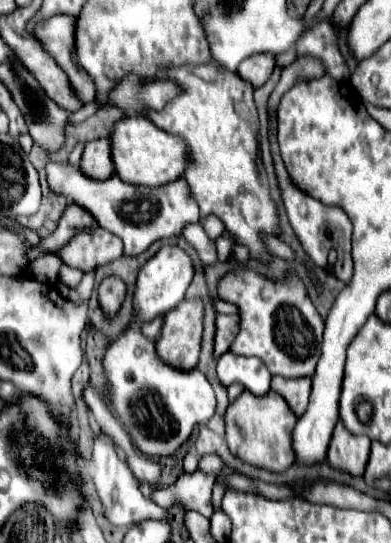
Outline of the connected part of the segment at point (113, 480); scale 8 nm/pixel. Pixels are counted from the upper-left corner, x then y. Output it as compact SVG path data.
M104 434L94 440L94 454L92 454L92 462L90 462L90 472L94 476L94 484L96 484L98 496L102 500L104 518L112 526L128 526L128 524L138 524L140 520L152 520L152 518L162 520L162 518L166 518L166 510L156 508L156 504L140 492L140 486L138 486L134 474L130 472L128 464L124 464L116 456L112 440Z

